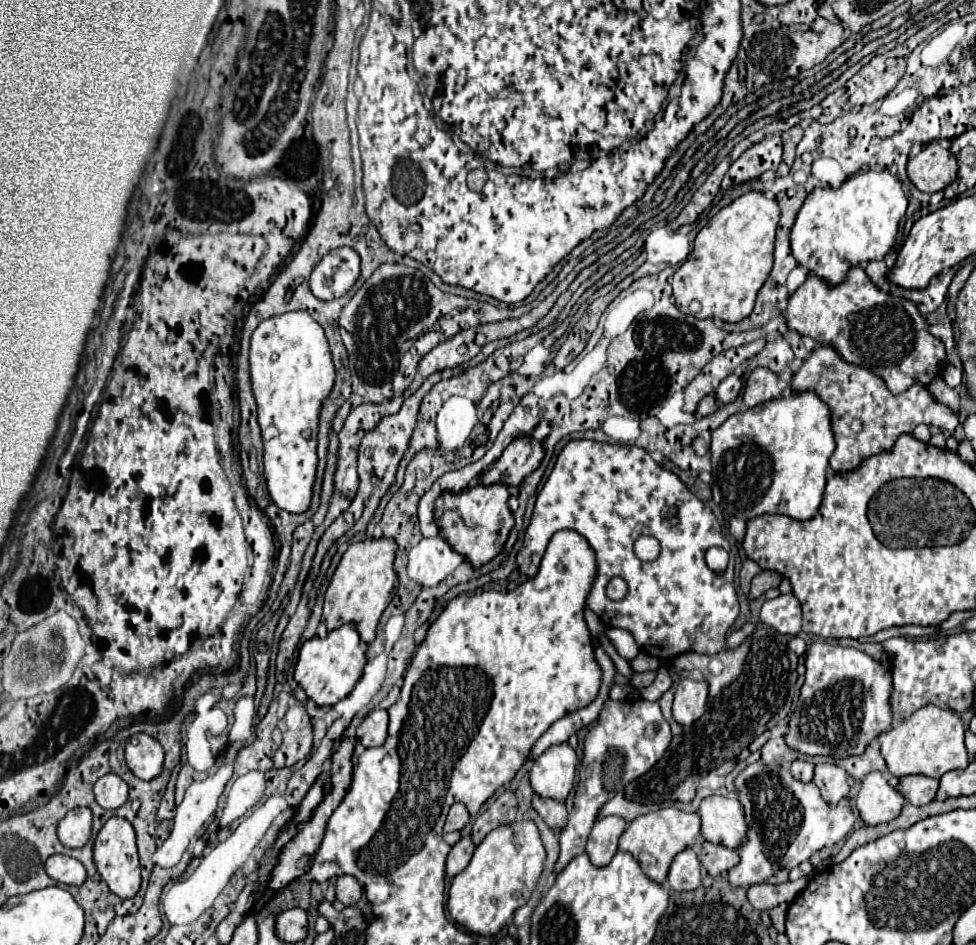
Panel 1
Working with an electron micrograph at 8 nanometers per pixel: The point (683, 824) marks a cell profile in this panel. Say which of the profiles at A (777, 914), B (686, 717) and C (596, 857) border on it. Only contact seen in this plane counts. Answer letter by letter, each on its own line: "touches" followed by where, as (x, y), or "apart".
A: apart
B: apart
C: touches (621, 835)

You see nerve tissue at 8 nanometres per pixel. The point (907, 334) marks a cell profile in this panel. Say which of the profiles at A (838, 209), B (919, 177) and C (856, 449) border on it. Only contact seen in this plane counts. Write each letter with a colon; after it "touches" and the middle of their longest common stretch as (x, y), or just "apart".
A: touches (836, 284)
B: apart
C: touches (870, 371)

